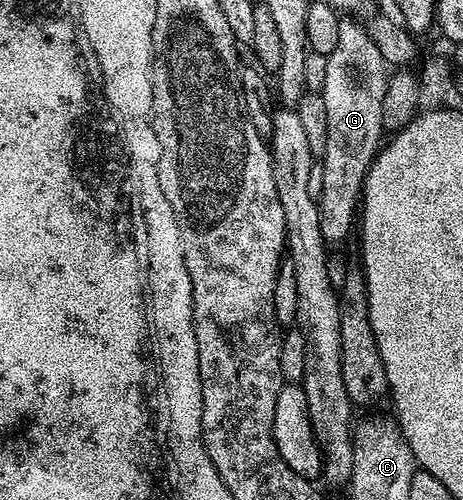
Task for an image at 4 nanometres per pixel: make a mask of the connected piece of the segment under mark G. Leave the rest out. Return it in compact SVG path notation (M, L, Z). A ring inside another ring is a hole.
M340 22L337 49L327 56L325 85L321 89L327 118L327 144L321 156L324 179L317 202L321 236L328 245L349 238L351 226L354 223L356 226L363 182L384 138L383 106L388 78L389 64L372 41L368 28L363 23Z

